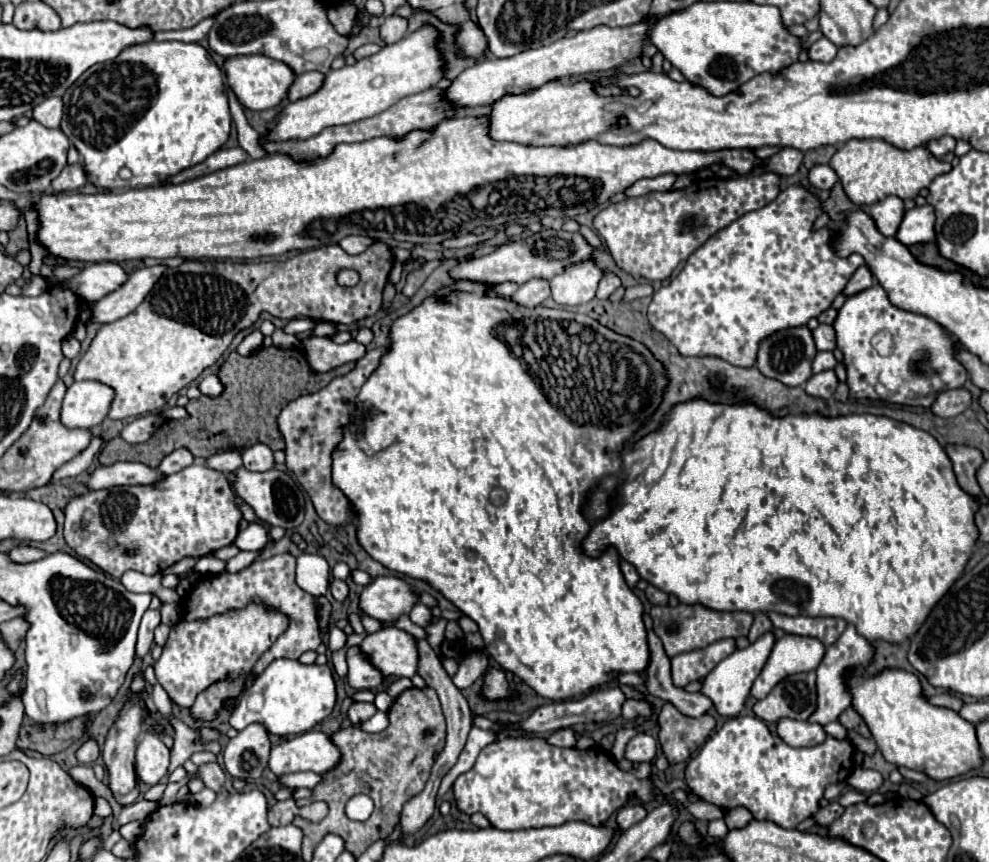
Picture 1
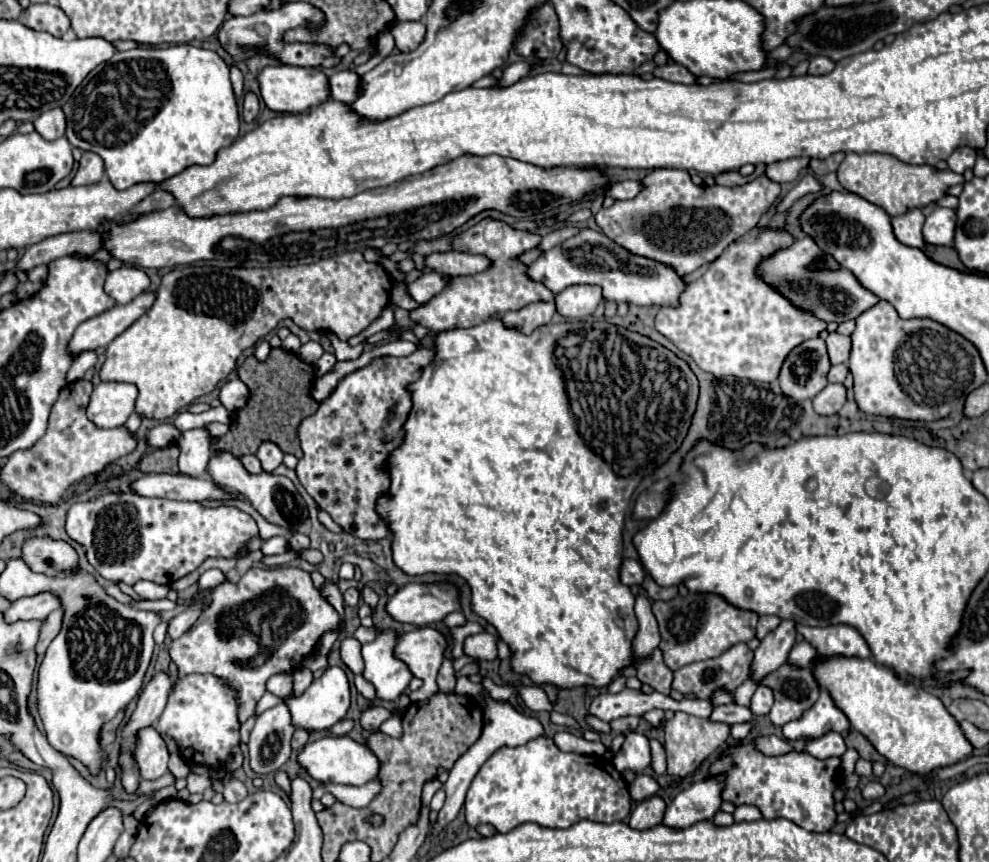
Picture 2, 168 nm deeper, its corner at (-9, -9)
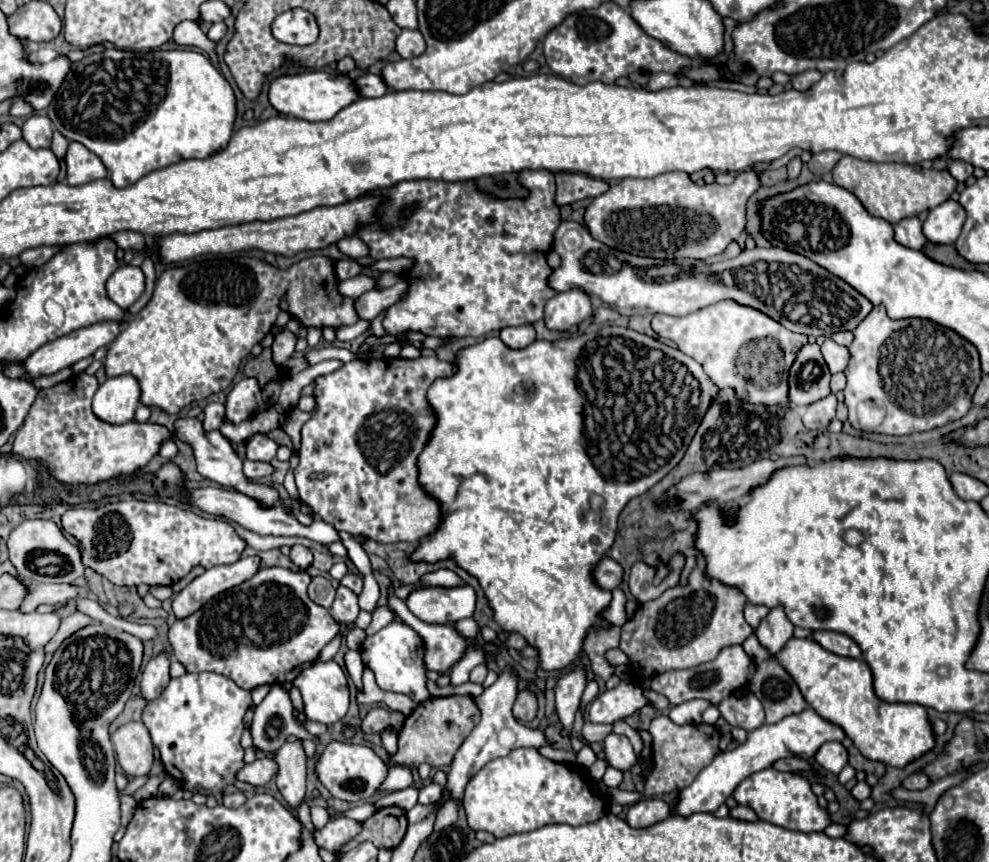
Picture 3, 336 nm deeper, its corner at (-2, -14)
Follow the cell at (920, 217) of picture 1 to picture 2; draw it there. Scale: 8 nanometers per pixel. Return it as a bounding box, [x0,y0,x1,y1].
[922,207,956,245]

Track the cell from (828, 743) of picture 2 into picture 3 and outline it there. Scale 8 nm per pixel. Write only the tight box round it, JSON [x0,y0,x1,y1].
[815,742,849,774]

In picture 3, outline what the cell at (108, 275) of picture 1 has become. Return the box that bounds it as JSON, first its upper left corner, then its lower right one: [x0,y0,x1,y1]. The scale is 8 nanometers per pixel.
[107,266,145,310]

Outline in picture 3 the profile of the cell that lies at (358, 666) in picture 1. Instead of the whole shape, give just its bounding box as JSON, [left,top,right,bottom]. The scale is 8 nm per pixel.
[361,622,431,704]

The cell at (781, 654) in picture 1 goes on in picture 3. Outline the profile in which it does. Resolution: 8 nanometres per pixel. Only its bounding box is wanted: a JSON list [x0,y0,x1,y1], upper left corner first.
[719,694,765,732]

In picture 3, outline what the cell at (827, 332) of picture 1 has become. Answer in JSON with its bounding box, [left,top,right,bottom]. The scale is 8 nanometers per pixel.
[821,338,849,374]

